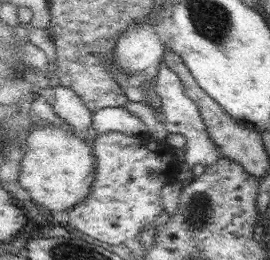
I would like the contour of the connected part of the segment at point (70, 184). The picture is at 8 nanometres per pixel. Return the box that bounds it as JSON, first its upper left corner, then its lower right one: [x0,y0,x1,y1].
[20,121,97,211]

